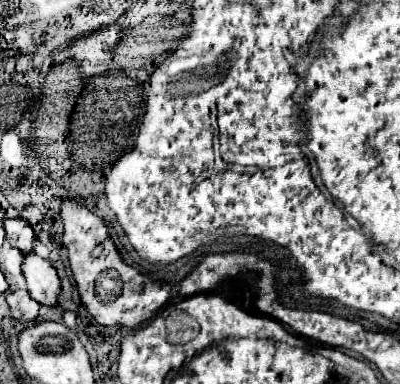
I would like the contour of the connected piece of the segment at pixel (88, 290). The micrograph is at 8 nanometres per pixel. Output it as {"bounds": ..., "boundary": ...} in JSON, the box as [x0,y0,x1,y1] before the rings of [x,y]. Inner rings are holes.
{"bounds":[60,199,170,327],"boundary":[[[64,199],[60,203],[60,219],[64,223],[62,241],[68,249],[68,263],[74,273],[80,297],[100,325],[136,327],[150,319],[170,299],[168,283],[154,281],[150,277],[146,279],[146,275],[124,263],[114,239],[108,235],[106,223],[88,207],[74,199]]]}

